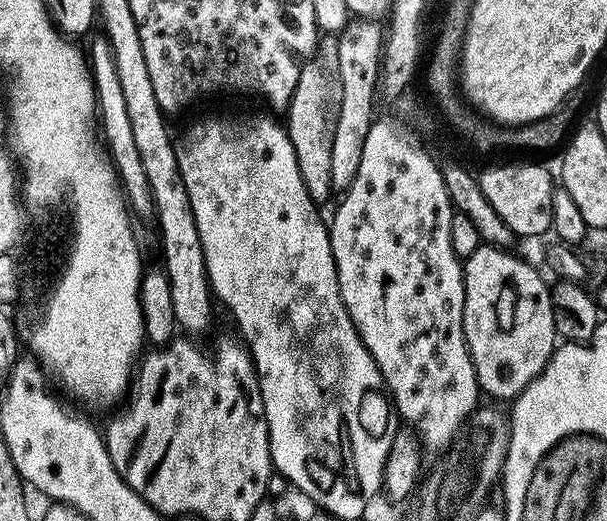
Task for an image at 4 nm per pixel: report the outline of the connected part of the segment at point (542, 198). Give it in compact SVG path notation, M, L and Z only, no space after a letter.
M496 165L478 180L494 211L511 227L517 238L540 237L552 226L552 177L540 165Z

